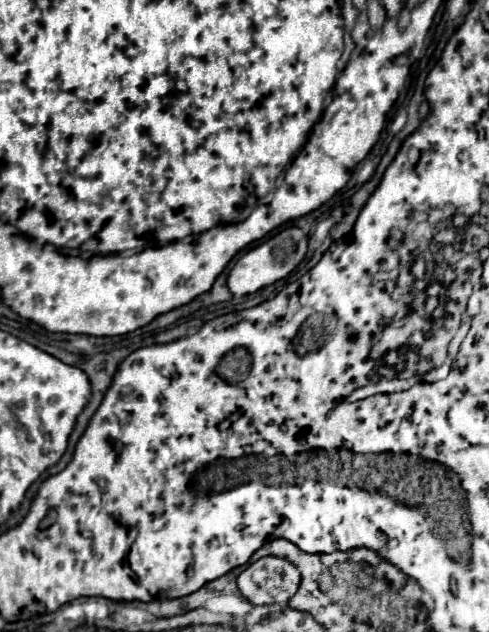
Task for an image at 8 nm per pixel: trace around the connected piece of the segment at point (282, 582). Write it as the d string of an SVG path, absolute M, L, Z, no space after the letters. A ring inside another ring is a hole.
M264 556L238 576L240 592L254 604L284 606L298 590L300 574L284 558Z

